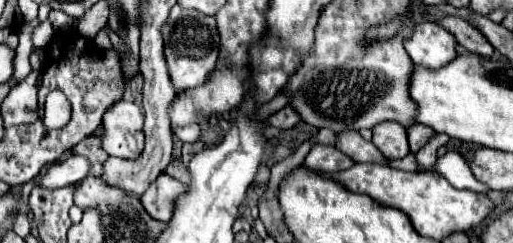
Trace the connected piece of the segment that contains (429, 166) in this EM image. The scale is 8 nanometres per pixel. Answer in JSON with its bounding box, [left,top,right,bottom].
[416,134,450,172]

